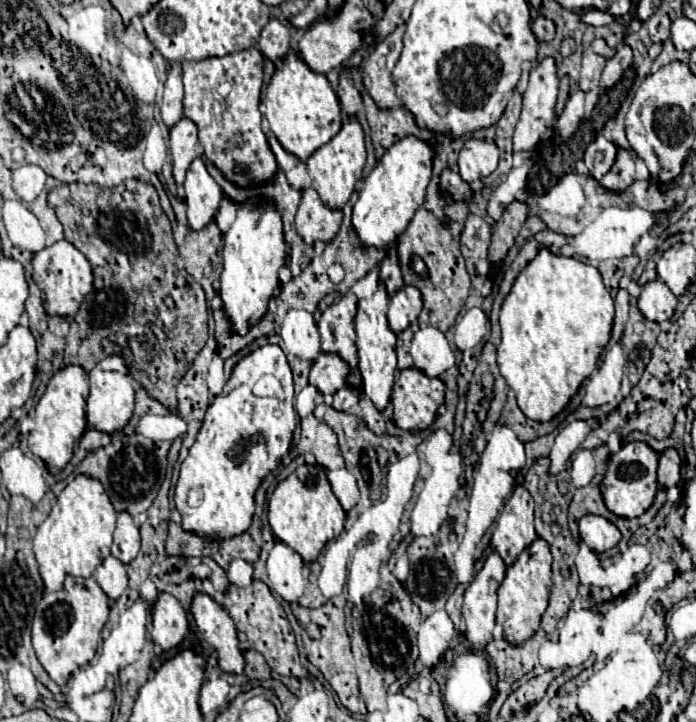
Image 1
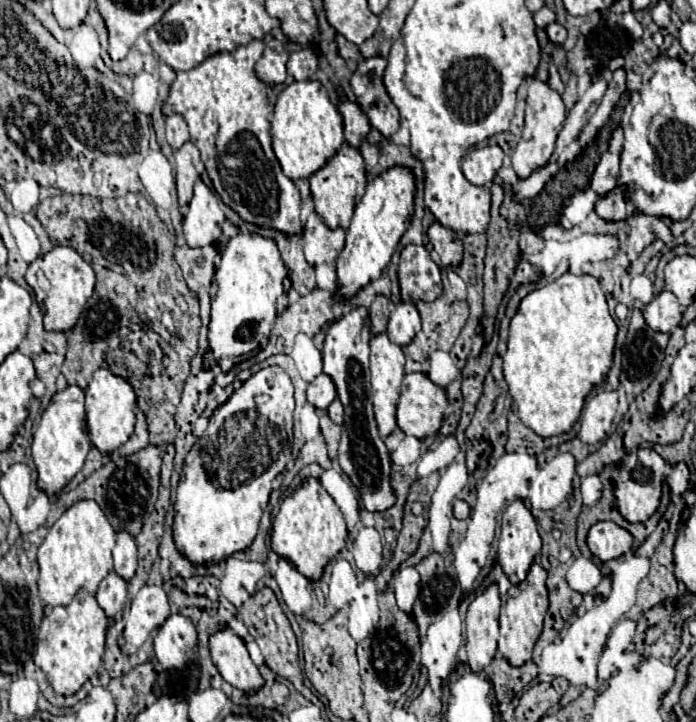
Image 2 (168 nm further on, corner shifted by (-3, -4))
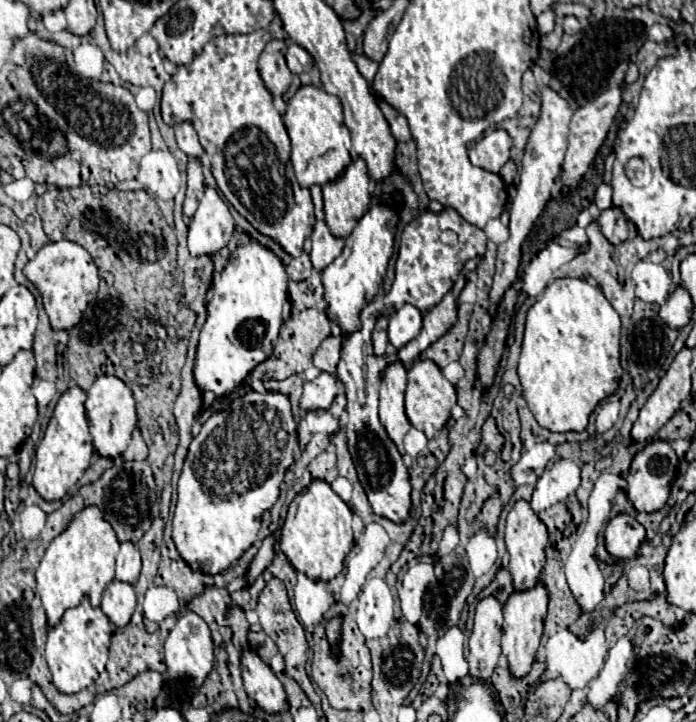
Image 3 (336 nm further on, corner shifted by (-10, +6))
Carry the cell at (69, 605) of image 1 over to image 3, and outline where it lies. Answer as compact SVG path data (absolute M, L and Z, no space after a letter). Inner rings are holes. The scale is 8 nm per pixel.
M84 596L84 600L68 608L60 618L60 624L48 628L46 640L46 660L52 672L54 686L64 694L74 694L90 686L98 674L104 670L108 660L108 644L110 644L110 620L104 616L102 608L94 608Z

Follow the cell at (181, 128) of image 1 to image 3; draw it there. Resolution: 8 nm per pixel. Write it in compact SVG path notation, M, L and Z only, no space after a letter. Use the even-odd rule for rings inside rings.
M190 158L188 160L188 188L186 188L186 200L184 200L184 216L192 216L196 212L202 194L204 194L202 164L198 158Z

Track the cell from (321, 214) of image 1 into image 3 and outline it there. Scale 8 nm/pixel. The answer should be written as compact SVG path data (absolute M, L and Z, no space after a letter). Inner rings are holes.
M316 220L312 230L312 264L316 270L324 270L336 256L340 256L344 248L344 238L338 238L330 232L328 224L324 220Z

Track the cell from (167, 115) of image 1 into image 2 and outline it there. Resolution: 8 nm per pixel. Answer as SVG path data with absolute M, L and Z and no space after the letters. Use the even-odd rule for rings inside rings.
M173 114L165 120L167 126L167 142L171 150L179 150L185 142L189 142L189 130L187 122L181 118L181 114Z

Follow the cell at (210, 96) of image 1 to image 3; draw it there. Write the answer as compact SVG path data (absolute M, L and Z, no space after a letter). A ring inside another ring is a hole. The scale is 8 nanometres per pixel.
M254 30L250 34L224 34L212 38L204 50L186 66L178 66L178 72L164 84L162 92L162 118L174 126L178 122L190 122L198 132L204 154L210 158L212 174L222 190L224 198L264 236L274 238L280 246L298 256L302 252L306 236L314 226L314 206L308 188L300 188L292 164L290 164L290 140L280 112L274 108L272 94L264 86L258 72L258 58L264 46L272 40L268 30Z

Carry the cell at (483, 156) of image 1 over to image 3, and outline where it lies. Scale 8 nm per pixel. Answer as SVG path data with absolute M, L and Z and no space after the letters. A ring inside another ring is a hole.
M492 130L480 140L472 142L472 146L468 148L468 156L474 166L498 174L500 168L510 160L510 148L512 138L508 136L508 132Z

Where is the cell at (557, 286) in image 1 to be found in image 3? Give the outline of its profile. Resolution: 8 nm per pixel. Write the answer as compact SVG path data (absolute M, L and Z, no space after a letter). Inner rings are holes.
M558 278L546 286L542 296L526 314L526 330L522 340L522 354L518 364L518 376L522 384L524 400L530 412L542 428L552 432L584 430L588 416L596 404L618 388L622 366L620 366L620 316L606 300L600 286L592 286L580 278Z

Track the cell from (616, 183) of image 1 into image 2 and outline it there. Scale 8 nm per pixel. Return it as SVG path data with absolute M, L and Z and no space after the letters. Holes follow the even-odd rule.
M617 186L601 200L597 200L595 212L605 222L621 222L621 220L629 220L629 216L633 214L633 206L625 202L625 188Z

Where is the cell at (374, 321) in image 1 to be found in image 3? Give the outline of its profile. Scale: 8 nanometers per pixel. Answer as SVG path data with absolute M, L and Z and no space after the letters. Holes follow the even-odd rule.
M386 352L386 368L382 370L380 382L380 422L384 424L388 436L396 442L398 450L402 448L402 438L410 430L410 422L404 414L404 390L406 390L406 366L396 352Z

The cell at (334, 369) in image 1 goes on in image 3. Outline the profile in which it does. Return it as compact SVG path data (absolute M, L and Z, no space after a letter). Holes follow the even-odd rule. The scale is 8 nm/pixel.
M322 372L316 380L304 384L304 394L302 394L302 408L306 410L326 410L334 402L338 392L336 378L328 372Z

